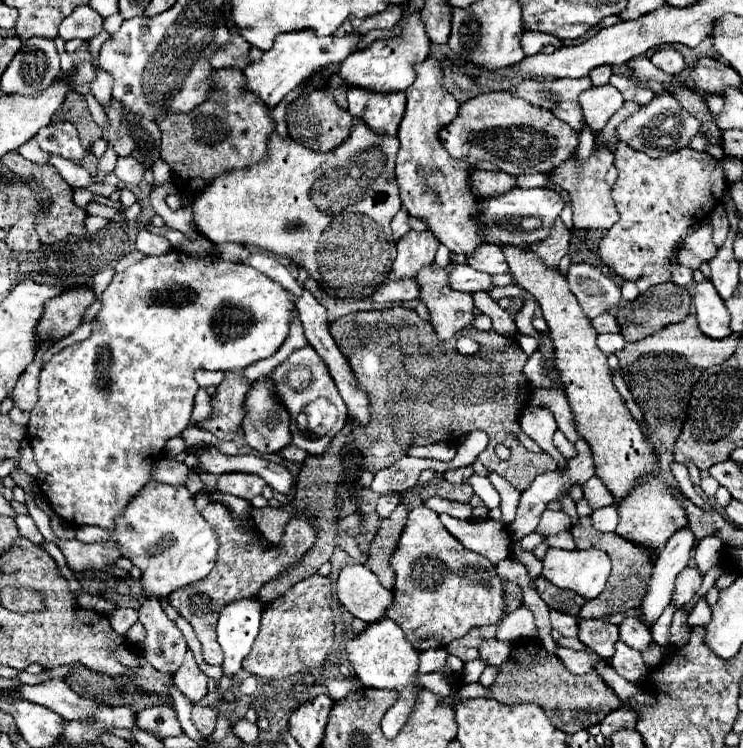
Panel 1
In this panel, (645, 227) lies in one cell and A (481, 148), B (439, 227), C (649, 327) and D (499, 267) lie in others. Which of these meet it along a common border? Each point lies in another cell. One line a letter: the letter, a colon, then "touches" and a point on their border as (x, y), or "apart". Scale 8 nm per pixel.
A: apart
B: apart
C: touches (654, 285)
D: apart

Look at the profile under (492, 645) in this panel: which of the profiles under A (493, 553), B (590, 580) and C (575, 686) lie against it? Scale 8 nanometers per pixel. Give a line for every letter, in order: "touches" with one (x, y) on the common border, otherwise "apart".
A: apart
B: apart
C: touches (508, 656)

